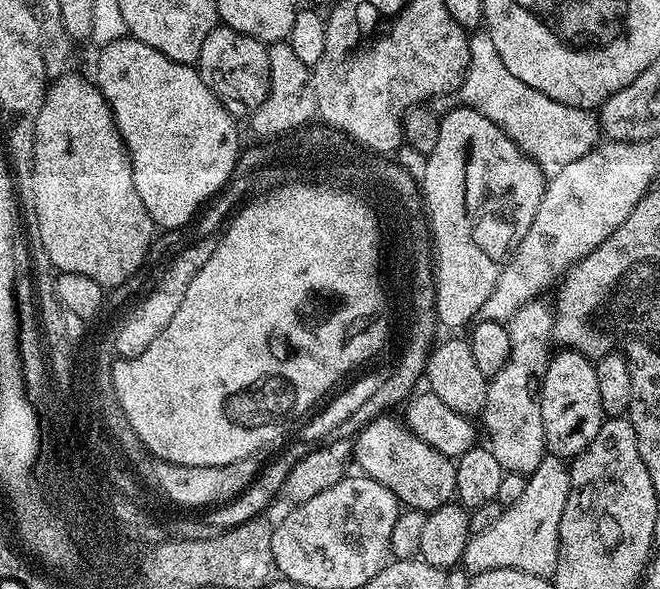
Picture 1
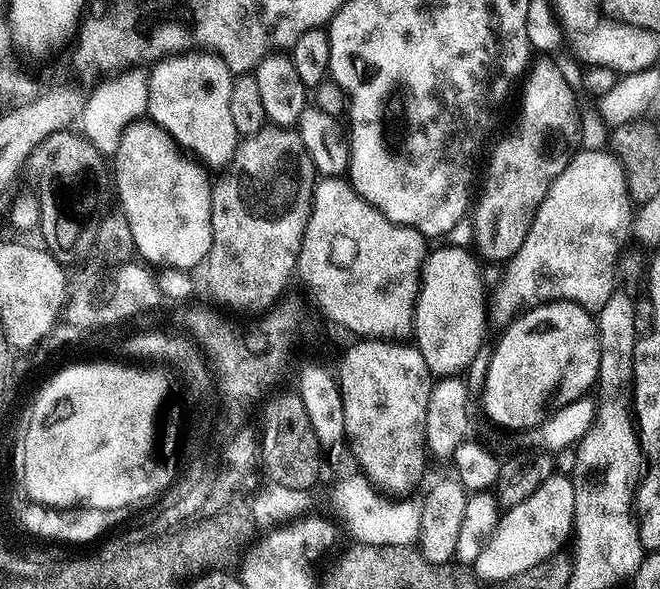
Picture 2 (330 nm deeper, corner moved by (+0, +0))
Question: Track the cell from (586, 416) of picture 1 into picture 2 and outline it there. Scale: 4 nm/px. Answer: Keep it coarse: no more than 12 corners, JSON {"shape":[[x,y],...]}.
{"shape":[[538,304],[503,329],[484,412],[524,432],[591,393],[593,313]]}

